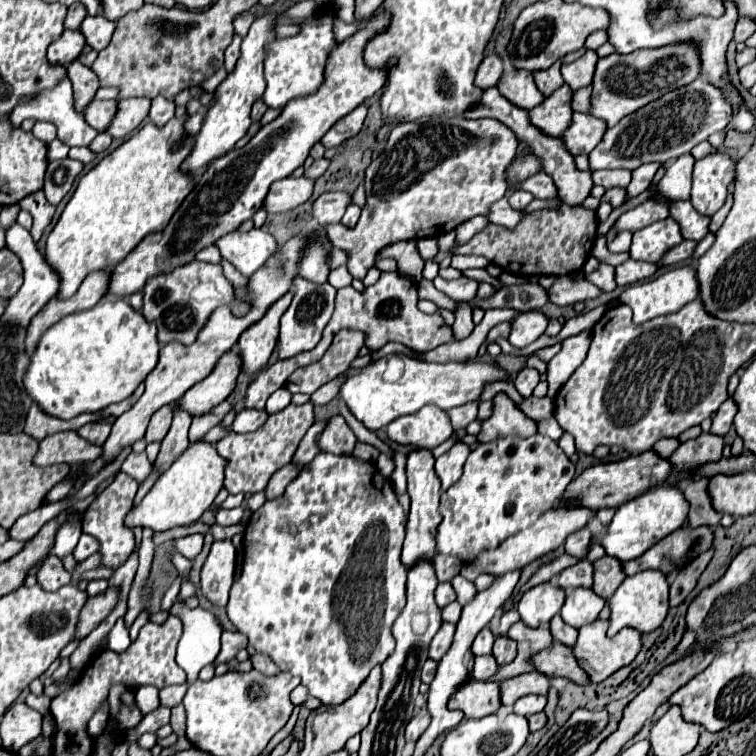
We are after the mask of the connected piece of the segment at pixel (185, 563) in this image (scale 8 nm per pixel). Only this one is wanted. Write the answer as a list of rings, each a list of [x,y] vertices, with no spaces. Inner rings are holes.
[[[178,552],[170,554],[170,560],[174,562],[176,570],[178,570],[178,572],[182,572],[182,574],[188,578],[188,574],[190,574],[190,568],[192,568],[192,562],[190,562],[190,560],[186,560],[186,558],[184,558],[182,554],[178,554]]]

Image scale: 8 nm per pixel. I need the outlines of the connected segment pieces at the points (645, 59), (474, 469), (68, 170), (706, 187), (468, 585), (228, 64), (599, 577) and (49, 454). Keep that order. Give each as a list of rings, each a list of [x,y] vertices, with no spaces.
[[[672,44],[656,50],[632,52],[630,56],[614,56],[598,60],[592,96],[590,96],[590,116],[602,120],[606,128],[612,128],[624,116],[636,112],[638,108],[658,100],[672,88],[682,88],[698,78],[698,52],[692,44]]]
[[[502,436],[498,440],[480,444],[470,452],[464,464],[462,478],[446,492],[442,492],[440,498],[442,524],[438,526],[436,534],[438,552],[452,554],[462,558],[464,562],[470,562],[480,552],[494,550],[502,540],[506,540],[514,532],[520,532],[522,528],[528,528],[542,512],[550,510],[562,498],[572,478],[574,478],[574,464],[548,436],[540,436],[538,440],[528,440],[520,436]]]
[[[64,158],[64,160],[50,162],[48,170],[46,170],[44,186],[42,186],[42,190],[46,194],[46,200],[56,206],[68,194],[68,190],[72,188],[74,178],[80,172],[82,172],[82,164],[78,164],[76,160]]]
[[[716,152],[700,158],[692,172],[690,202],[702,216],[714,216],[726,202],[728,184],[734,180],[734,162],[728,154]]]
[[[454,576],[450,582],[452,582],[452,586],[454,586],[456,594],[458,594],[458,602],[460,602],[460,604],[470,602],[470,598],[476,594],[474,584],[472,584],[472,582],[468,582],[468,580],[464,580],[462,576]]]
[[[234,36],[232,44],[226,48],[226,60],[224,60],[226,72],[232,72],[234,66],[236,66],[236,62],[238,62],[238,58],[240,58],[240,42],[242,42],[242,38]]]
[[[608,556],[600,558],[594,562],[594,584],[592,590],[602,596],[608,598],[614,594],[614,590],[618,588],[618,584],[622,584],[626,576],[622,576],[622,568],[620,562],[612,562],[608,560]]]
[[[58,432],[46,436],[38,452],[34,456],[36,466],[52,466],[52,464],[76,464],[76,462],[94,462],[102,456],[102,448],[86,442],[76,432]]]

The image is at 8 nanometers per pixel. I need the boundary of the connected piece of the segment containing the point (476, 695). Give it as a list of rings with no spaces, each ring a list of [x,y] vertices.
[[[464,682],[448,702],[450,710],[462,710],[466,718],[482,718],[494,714],[498,704],[498,686],[496,682]]]

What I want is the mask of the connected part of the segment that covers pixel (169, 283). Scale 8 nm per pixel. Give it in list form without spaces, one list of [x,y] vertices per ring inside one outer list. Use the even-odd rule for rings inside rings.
[[[194,260],[194,262],[188,262],[188,264],[172,270],[170,274],[158,274],[158,276],[154,276],[154,278],[150,278],[146,282],[146,286],[144,286],[144,308],[142,308],[142,316],[148,322],[156,322],[160,346],[164,346],[168,342],[174,342],[174,340],[178,340],[182,344],[192,344],[194,342],[194,336],[206,324],[210,312],[214,308],[218,308],[220,304],[230,304],[232,310],[234,310],[234,314],[248,312],[248,306],[246,304],[240,304],[238,298],[234,296],[234,288],[224,278],[220,264],[208,264],[208,262]],[[200,284],[212,284],[212,294],[218,294],[218,296],[196,300],[192,296],[192,292]]]

